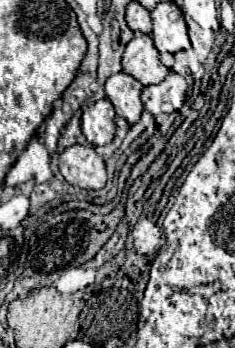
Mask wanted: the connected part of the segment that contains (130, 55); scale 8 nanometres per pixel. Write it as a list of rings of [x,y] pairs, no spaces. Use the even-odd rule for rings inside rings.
[[[137,32],[123,52],[123,72],[137,78],[143,86],[159,84],[171,72],[161,64],[151,36]]]

